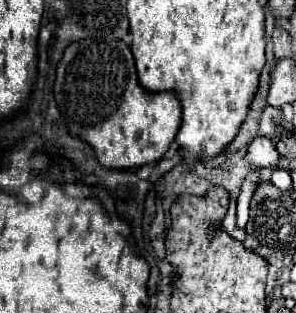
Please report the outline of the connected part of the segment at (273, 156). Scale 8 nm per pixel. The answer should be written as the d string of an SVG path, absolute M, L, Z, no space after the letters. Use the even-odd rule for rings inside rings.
M254 137L246 149L244 159L256 169L276 169L280 163L280 155L268 137Z

